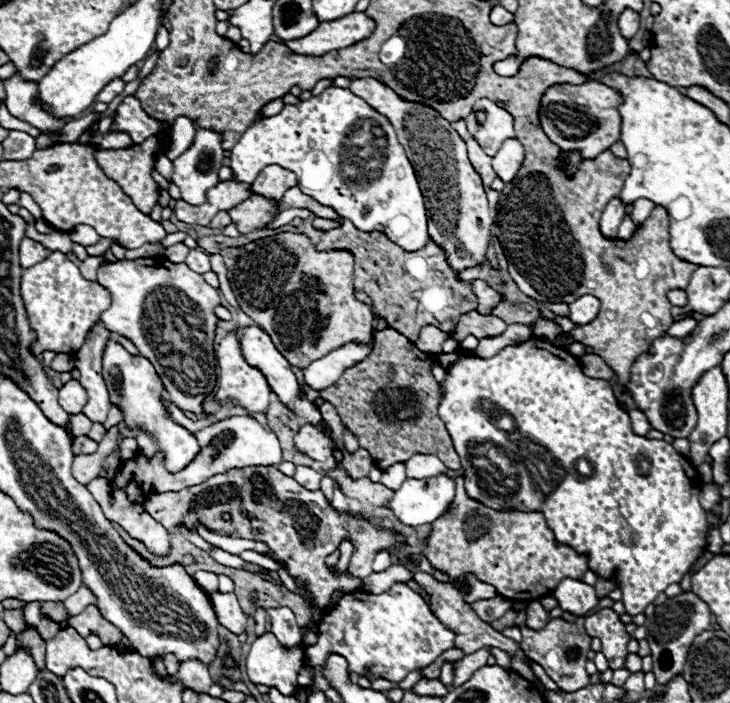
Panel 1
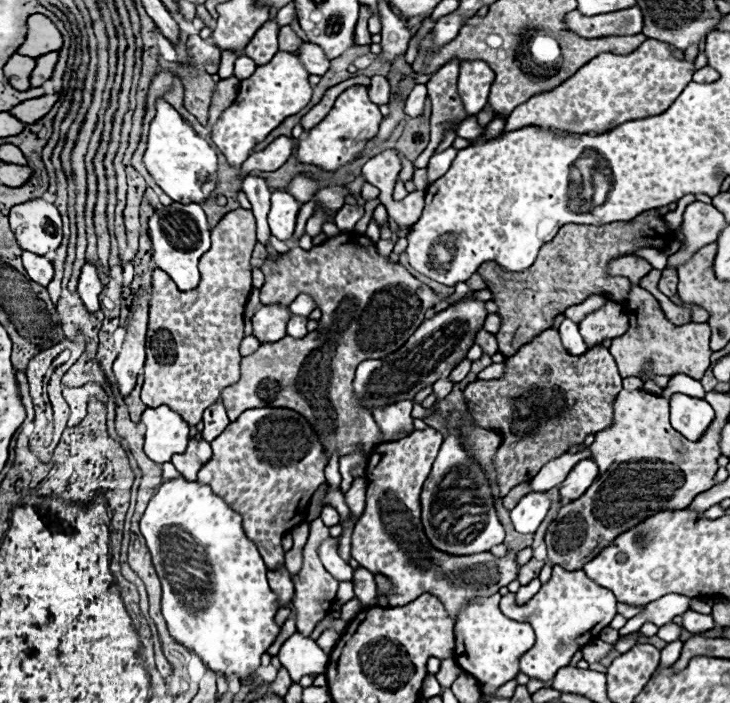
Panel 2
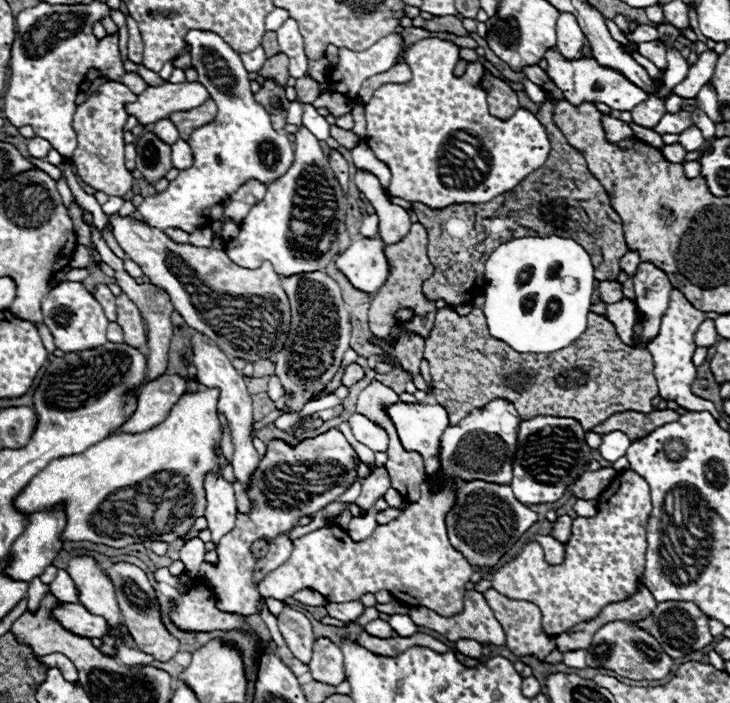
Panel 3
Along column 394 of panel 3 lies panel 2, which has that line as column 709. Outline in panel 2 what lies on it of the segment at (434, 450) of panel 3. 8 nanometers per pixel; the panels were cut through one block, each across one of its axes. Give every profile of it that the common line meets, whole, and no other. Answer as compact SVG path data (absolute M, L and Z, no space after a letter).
M680 392L670 398L670 422L686 440L700 440L714 416L714 408L702 398L692 398Z

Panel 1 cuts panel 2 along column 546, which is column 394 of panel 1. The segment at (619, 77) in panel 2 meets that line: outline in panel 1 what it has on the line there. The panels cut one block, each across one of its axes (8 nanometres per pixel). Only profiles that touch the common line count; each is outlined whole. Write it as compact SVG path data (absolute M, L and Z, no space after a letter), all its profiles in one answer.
M354 78L350 82L350 92L360 96L382 116L388 116L390 124L396 128L398 140L404 146L408 160L416 168L420 190L424 192L428 208L428 234L436 244L444 246L452 268L464 270L486 260L496 268L496 254L490 242L492 218L486 190L480 174L474 170L468 158L466 142L458 136L450 122L426 104L404 100L376 78Z

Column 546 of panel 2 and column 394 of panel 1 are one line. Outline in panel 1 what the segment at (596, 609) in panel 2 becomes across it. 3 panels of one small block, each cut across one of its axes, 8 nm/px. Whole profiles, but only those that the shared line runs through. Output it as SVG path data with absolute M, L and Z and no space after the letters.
M402 582L392 584L392 588L382 594L346 594L340 604L326 608L318 624L318 634L320 658L336 652L348 660L352 674L382 676L390 682L404 680L412 670L426 668L444 650L454 648L454 632L430 612L420 594Z

